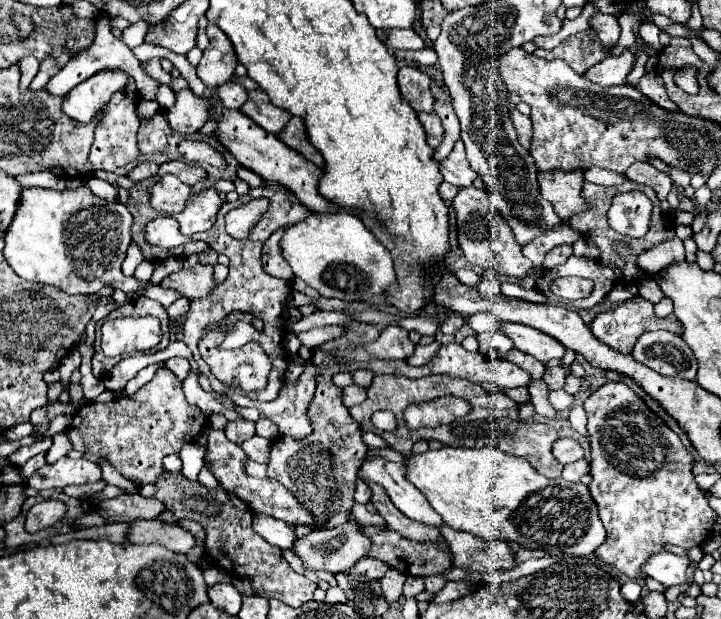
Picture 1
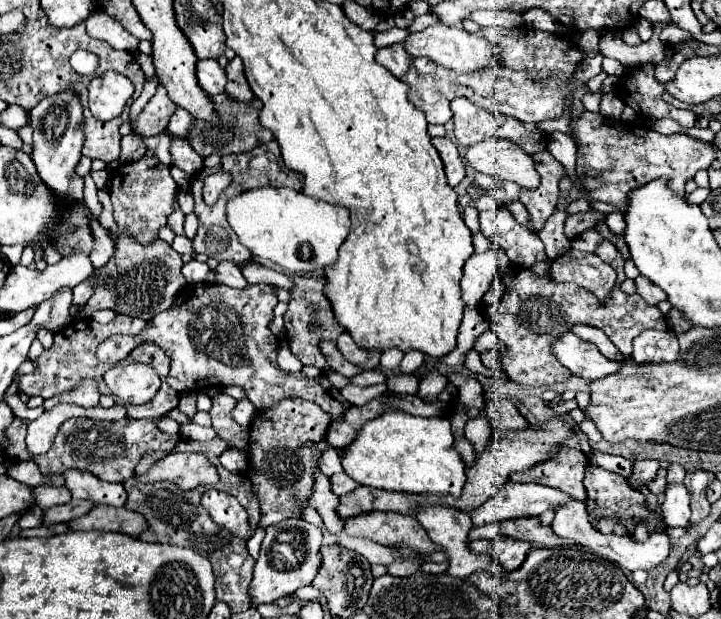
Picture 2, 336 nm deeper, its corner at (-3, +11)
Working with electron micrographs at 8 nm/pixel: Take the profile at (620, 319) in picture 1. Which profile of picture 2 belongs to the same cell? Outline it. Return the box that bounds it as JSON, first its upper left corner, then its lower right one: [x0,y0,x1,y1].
[483,267,669,387]

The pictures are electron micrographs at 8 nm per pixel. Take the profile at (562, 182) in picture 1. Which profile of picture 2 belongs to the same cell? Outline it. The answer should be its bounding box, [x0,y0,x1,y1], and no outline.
[463,139,539,189]

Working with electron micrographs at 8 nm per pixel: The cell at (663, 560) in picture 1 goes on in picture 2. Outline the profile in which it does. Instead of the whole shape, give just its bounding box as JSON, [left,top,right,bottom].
[661,483,691,527]

